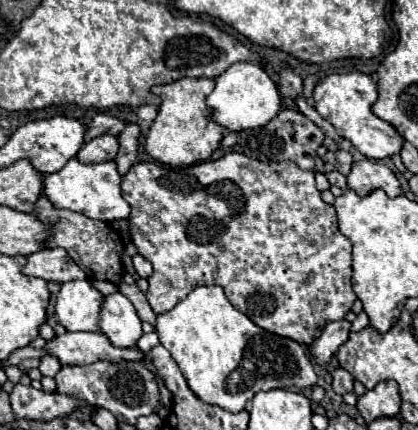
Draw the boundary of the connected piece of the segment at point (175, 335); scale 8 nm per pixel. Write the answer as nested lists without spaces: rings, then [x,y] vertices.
[[[197,286],[173,310],[157,316],[155,330],[161,344],[179,364],[189,388],[203,402],[217,404],[229,412],[243,410],[259,390],[307,388],[317,382],[305,346],[259,328],[233,308],[221,286]]]

